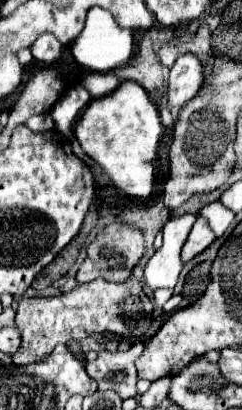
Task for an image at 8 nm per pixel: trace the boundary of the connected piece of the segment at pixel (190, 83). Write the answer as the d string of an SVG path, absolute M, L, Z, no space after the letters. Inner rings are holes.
M185 53L181 55L169 73L169 91L167 103L169 105L185 105L191 101L199 87L203 85L203 65L197 55Z

